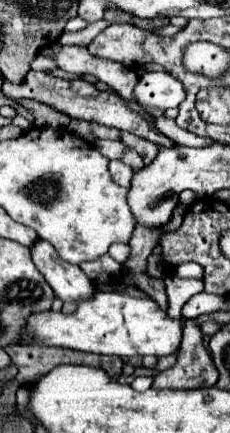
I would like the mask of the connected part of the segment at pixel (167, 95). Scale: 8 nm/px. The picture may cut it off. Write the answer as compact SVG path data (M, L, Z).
M148 72L140 76L138 84L134 86L134 98L142 106L150 106L158 110L178 108L184 96L186 96L184 86L168 72Z

